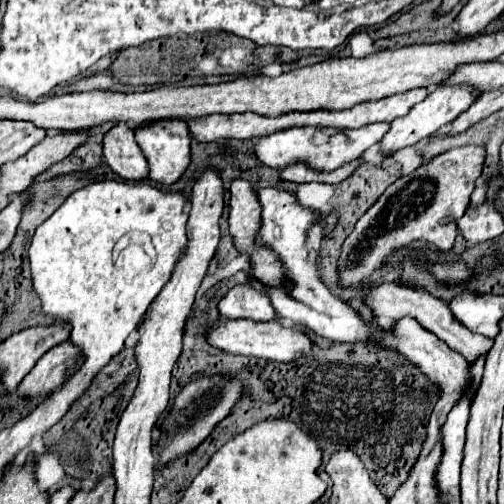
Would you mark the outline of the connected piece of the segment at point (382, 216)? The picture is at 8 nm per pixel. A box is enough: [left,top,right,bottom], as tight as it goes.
[339,145,485,287]

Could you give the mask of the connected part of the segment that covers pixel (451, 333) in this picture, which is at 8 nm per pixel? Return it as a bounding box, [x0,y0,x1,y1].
[363,283,493,363]

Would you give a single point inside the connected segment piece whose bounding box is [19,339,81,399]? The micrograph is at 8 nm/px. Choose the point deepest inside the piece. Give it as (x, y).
(58, 363)

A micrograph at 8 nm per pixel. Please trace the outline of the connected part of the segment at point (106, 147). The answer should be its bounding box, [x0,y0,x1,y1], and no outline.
[103,123,149,181]

